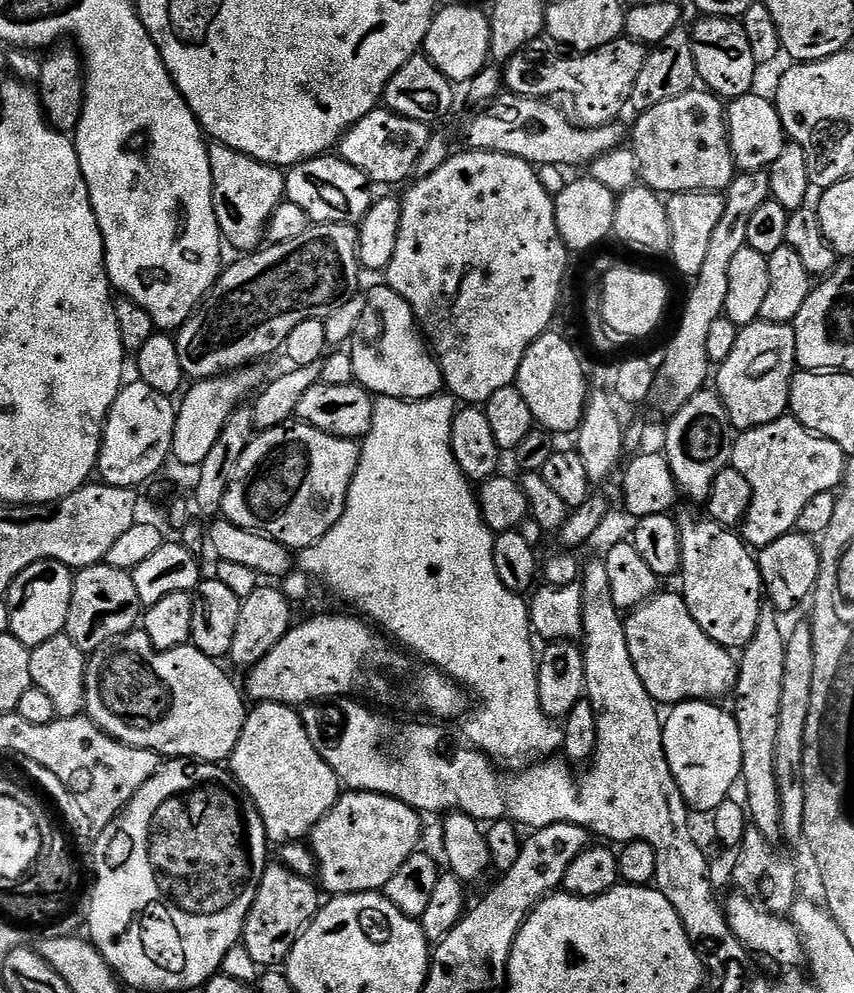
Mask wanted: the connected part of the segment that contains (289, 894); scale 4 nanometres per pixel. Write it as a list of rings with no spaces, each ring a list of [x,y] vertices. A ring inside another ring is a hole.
[[[279,862],[269,863],[262,874],[254,906],[249,910],[244,923],[242,948],[256,964],[276,966],[287,961],[290,950],[296,945],[296,939],[307,930],[312,919],[322,907],[322,892],[312,880],[294,874]]]

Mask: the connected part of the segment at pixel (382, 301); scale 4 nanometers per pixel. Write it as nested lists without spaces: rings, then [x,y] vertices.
[[[380,282],[377,288],[372,288],[369,292],[366,292],[364,309],[360,319],[355,321],[352,334],[350,351],[354,362],[355,383],[368,389],[373,397],[428,400],[431,396],[441,395],[444,388],[444,375],[440,373],[440,366],[425,341],[420,325],[416,323],[416,315],[412,312],[410,302],[406,302],[406,298],[402,298],[402,294],[398,294],[392,288],[389,288],[387,283]]]

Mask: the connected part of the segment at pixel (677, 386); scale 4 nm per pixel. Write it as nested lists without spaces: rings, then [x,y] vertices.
[[[767,171],[740,172],[726,189],[724,213],[710,237],[710,247],[706,259],[702,261],[702,270],[691,281],[692,289],[688,292],[688,301],[684,304],[684,313],[680,316],[680,325],[664,352],[664,365],[659,365],[656,378],[655,395],[660,395],[660,404],[674,414],[694,394],[705,391],[710,380],[710,361],[707,356],[706,341],[709,339],[710,326],[724,316],[726,290],[730,286],[730,262],[747,245],[746,230],[750,230],[750,218],[758,211],[762,202],[770,199],[770,182]]]

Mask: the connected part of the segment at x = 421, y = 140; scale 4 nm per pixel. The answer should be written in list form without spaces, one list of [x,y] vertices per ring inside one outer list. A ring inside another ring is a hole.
[[[377,106],[344,133],[338,145],[338,155],[341,160],[350,162],[350,166],[362,170],[373,185],[400,184],[408,175],[411,177],[415,173],[416,163],[418,158],[422,158],[422,150],[426,150],[429,135],[429,125]]]

